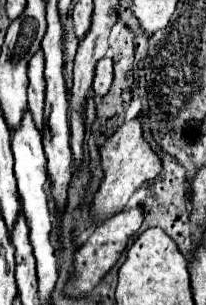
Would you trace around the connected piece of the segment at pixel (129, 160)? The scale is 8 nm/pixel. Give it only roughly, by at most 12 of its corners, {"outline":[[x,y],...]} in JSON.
{"outline":[[142,115],[102,147],[96,221],[122,211],[152,181],[162,157],[146,143]]}

